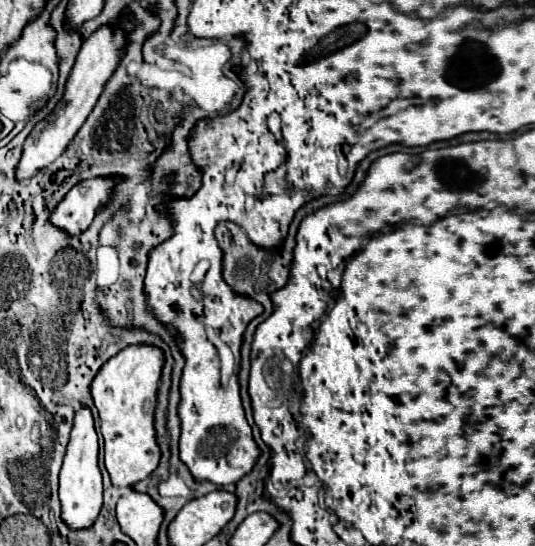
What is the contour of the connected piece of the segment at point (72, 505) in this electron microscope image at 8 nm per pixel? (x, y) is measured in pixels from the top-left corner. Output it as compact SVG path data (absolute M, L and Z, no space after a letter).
M81 408L75 414L75 424L71 432L71 440L67 446L67 454L59 474L59 500L61 500L61 520L71 530L91 528L103 506L103 484L99 470L99 444L97 432L93 428L93 418L89 408Z

